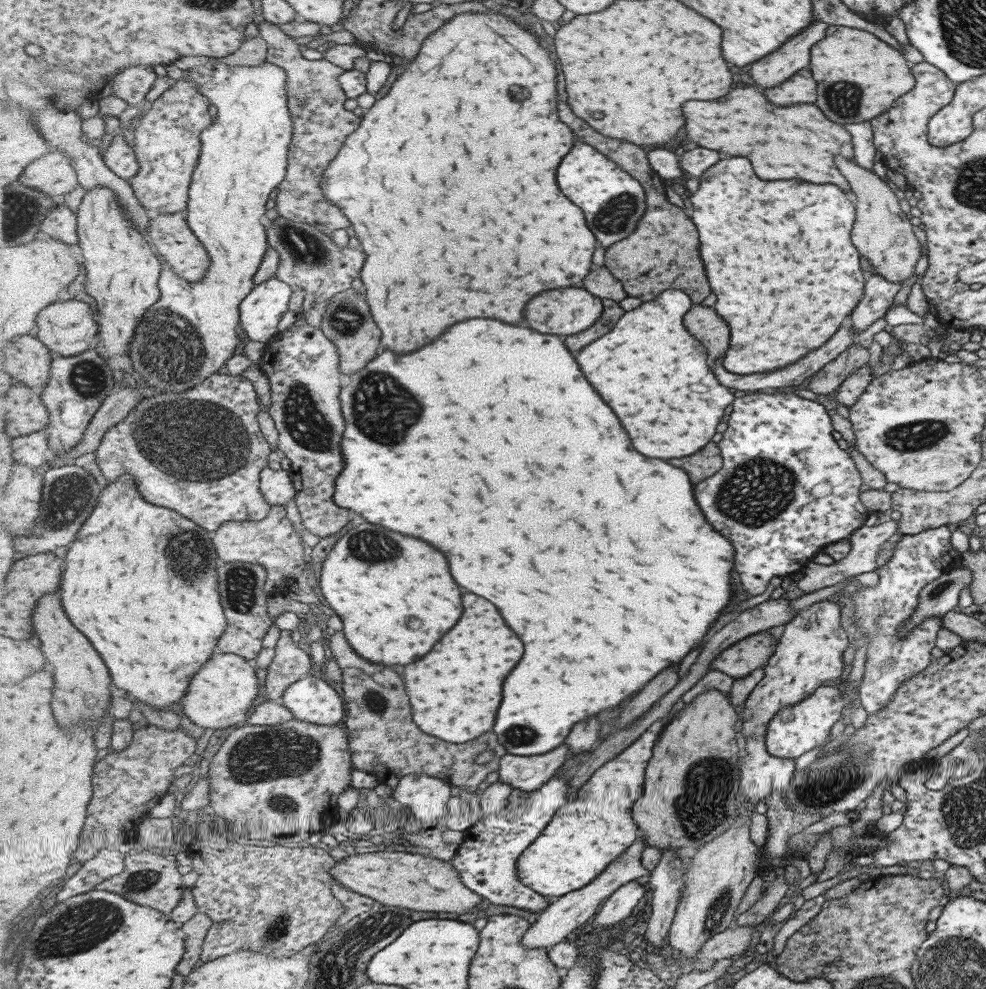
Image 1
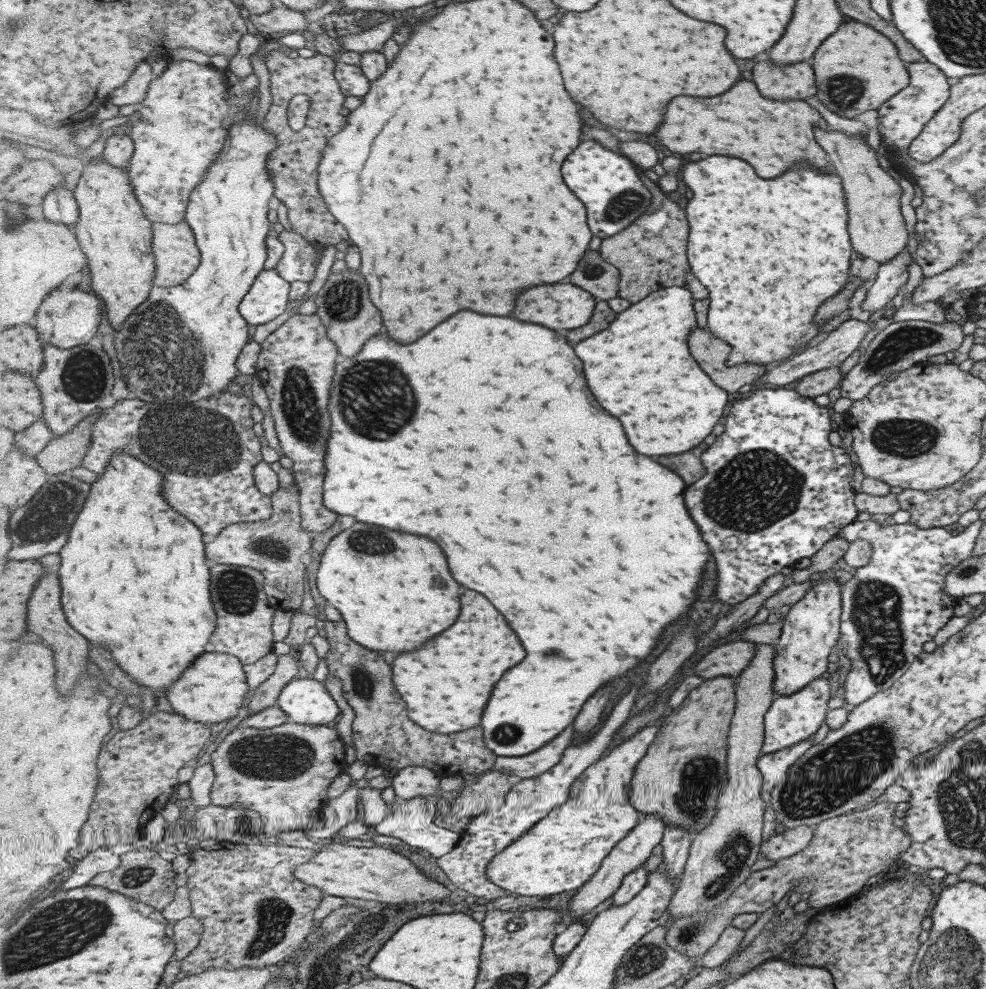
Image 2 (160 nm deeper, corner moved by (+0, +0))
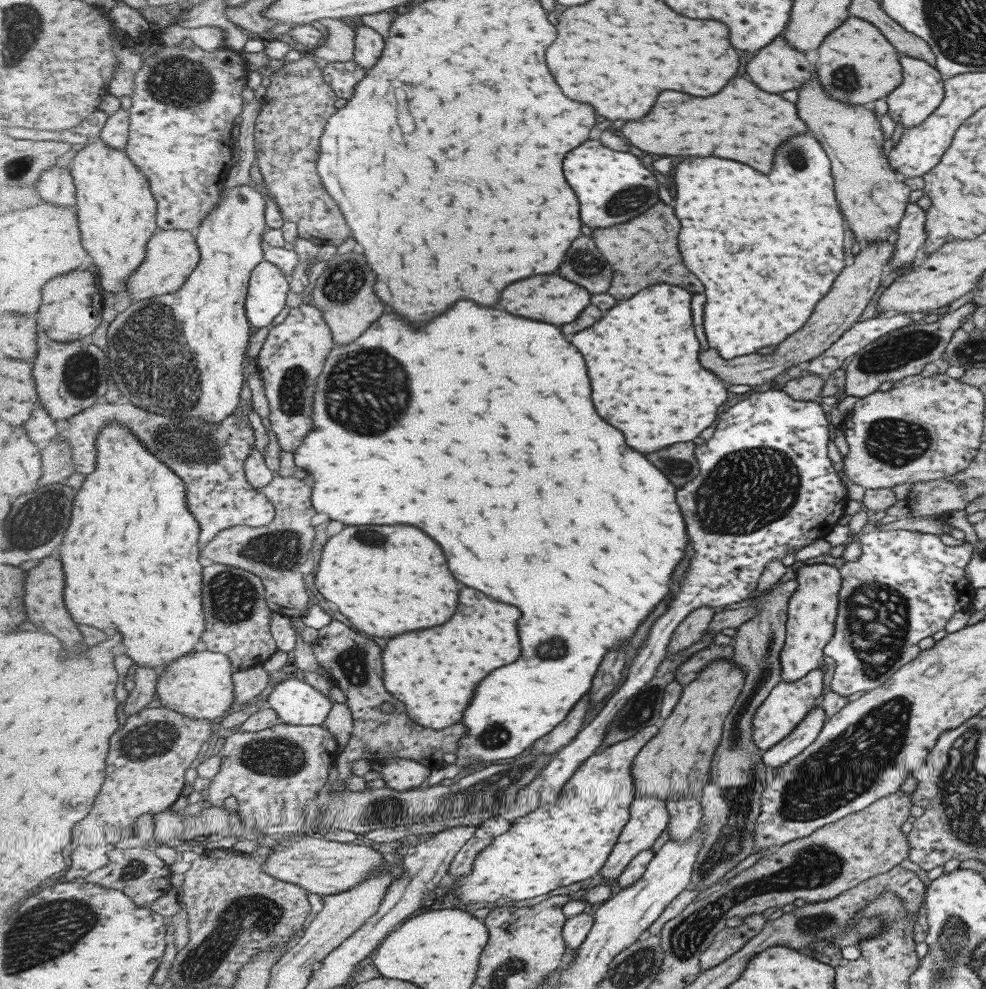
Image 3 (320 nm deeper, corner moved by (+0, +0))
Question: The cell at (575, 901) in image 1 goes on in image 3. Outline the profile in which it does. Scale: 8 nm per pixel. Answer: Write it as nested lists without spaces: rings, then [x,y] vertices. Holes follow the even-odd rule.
[[[637,796],[631,803],[631,818],[626,828],[623,829],[623,836],[614,848],[614,852],[609,856],[606,867],[601,871],[603,876],[608,879],[618,879],[625,868],[633,862],[637,854],[651,850],[651,846],[657,842],[657,838],[663,834],[663,830],[668,830],[670,822],[670,814],[668,806],[664,800],[659,797],[639,797]]]

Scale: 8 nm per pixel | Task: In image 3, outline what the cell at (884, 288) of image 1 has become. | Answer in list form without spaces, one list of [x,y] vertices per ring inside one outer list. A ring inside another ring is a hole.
[[[917,202],[907,203],[895,232],[893,263],[891,268],[911,265],[915,251],[926,240],[924,231],[925,213]]]

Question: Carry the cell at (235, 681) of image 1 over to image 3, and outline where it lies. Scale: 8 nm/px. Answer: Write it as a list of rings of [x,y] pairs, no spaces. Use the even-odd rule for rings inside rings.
[[[191,652],[167,666],[158,680],[158,698],[167,707],[194,719],[217,721],[235,700],[234,664],[222,652]]]

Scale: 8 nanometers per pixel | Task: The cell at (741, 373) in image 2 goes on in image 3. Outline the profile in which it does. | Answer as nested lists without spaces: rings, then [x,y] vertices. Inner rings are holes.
[[[895,238],[884,241],[871,241],[862,245],[852,258],[852,265],[844,266],[839,278],[833,282],[831,290],[819,300],[819,308],[815,308],[815,316],[806,320],[805,326],[799,328],[793,336],[789,336],[783,344],[777,344],[773,354],[748,354],[727,360],[721,358],[719,350],[711,348],[703,352],[703,364],[713,372],[719,372],[723,380],[731,385],[746,385],[748,387],[761,385],[771,381],[779,373],[787,371],[791,366],[804,365],[831,347],[837,339],[857,320],[873,292],[881,282],[881,268],[892,257]]]

